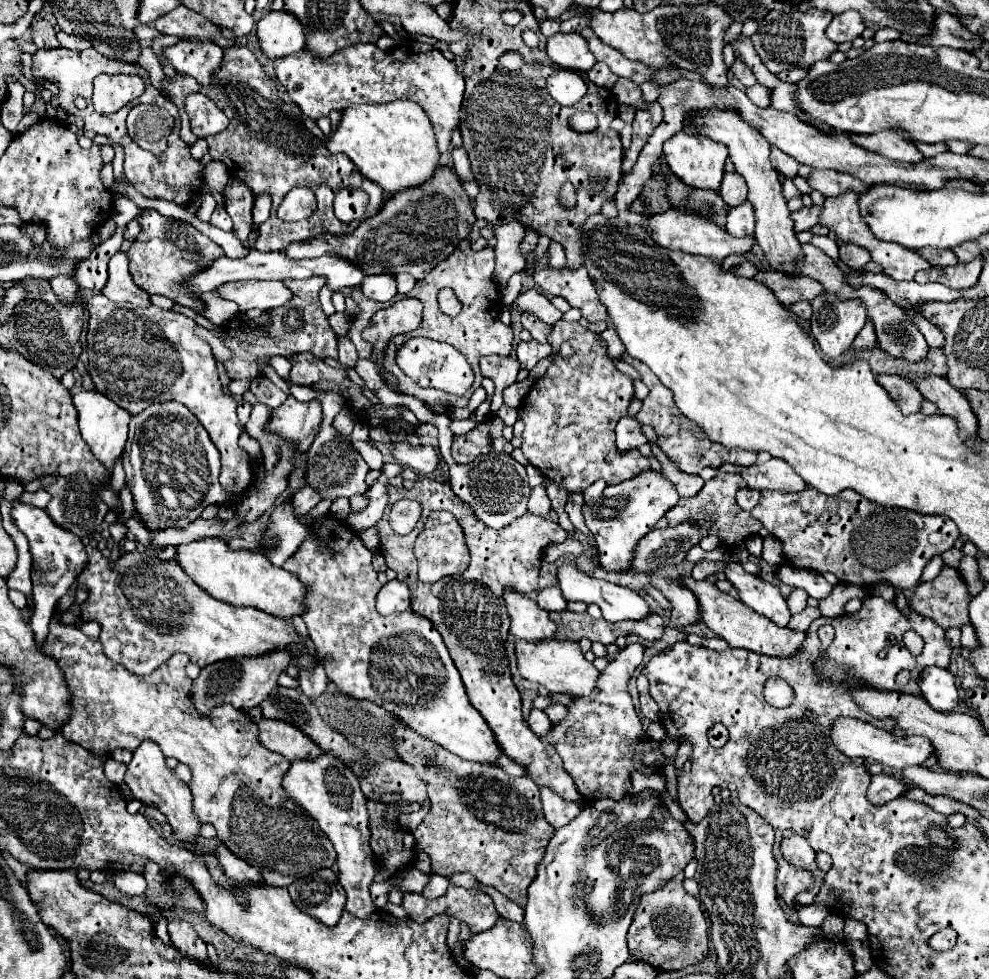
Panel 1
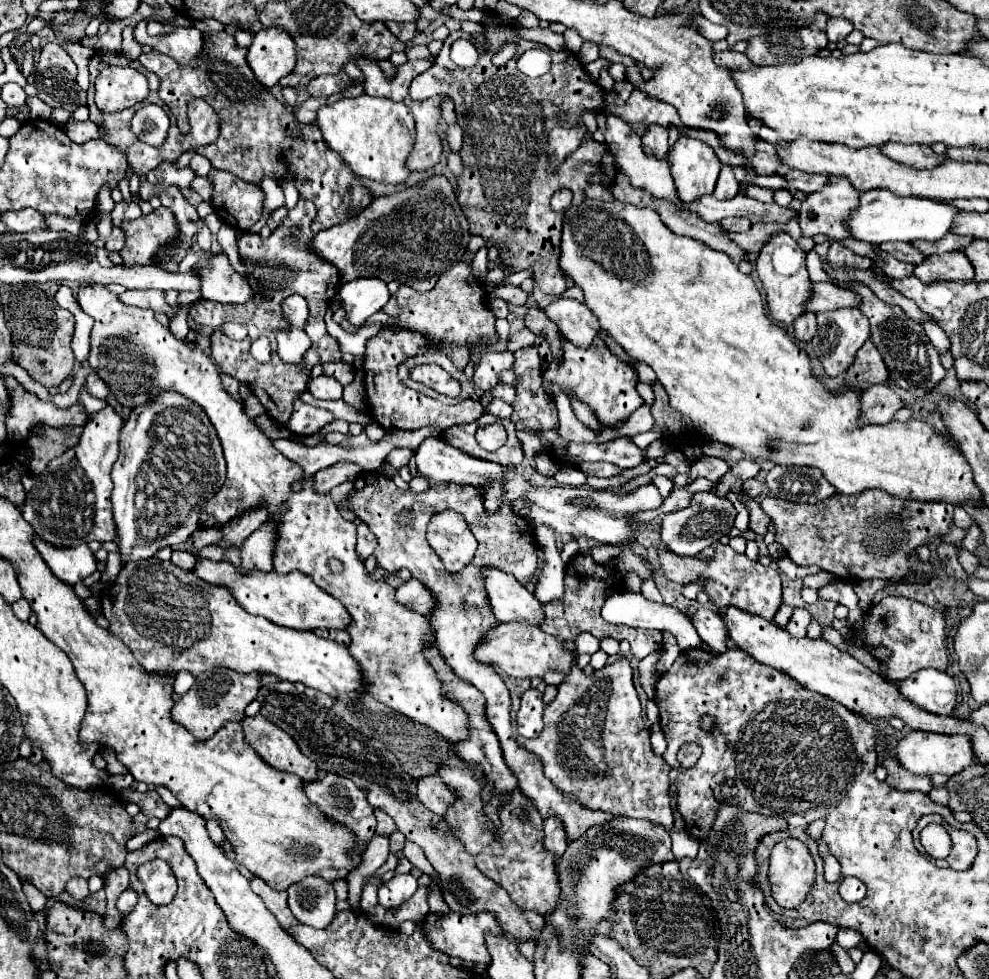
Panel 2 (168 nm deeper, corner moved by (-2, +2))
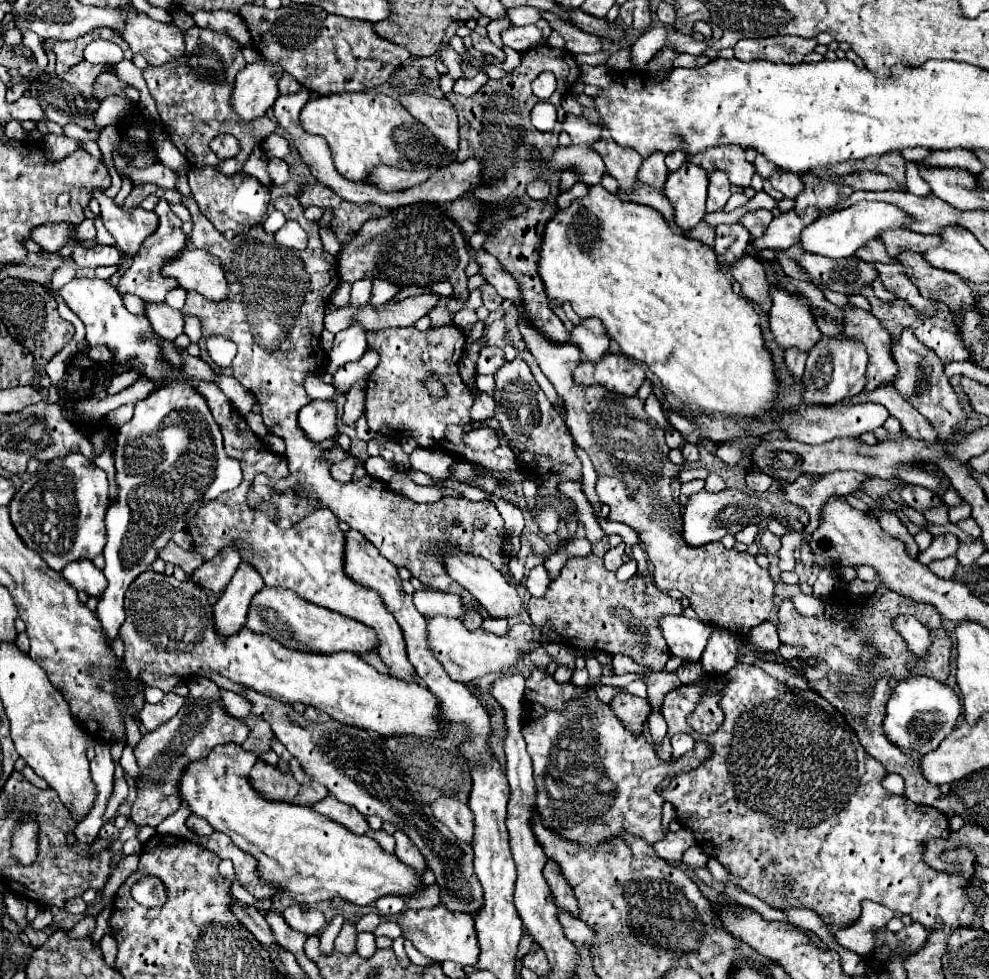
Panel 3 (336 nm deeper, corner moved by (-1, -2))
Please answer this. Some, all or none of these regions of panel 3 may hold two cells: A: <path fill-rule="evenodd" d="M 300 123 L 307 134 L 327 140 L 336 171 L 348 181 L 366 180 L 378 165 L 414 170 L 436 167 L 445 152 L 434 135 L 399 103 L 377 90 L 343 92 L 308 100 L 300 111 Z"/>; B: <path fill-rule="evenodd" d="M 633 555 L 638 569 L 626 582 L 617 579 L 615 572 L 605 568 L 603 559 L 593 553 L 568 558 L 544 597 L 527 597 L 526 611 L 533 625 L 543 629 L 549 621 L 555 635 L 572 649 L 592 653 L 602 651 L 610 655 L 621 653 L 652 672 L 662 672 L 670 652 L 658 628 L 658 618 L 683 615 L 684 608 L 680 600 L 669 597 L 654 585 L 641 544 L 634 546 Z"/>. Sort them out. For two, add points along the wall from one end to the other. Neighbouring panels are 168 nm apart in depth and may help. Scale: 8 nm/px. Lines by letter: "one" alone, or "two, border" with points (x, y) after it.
A: one
B: one

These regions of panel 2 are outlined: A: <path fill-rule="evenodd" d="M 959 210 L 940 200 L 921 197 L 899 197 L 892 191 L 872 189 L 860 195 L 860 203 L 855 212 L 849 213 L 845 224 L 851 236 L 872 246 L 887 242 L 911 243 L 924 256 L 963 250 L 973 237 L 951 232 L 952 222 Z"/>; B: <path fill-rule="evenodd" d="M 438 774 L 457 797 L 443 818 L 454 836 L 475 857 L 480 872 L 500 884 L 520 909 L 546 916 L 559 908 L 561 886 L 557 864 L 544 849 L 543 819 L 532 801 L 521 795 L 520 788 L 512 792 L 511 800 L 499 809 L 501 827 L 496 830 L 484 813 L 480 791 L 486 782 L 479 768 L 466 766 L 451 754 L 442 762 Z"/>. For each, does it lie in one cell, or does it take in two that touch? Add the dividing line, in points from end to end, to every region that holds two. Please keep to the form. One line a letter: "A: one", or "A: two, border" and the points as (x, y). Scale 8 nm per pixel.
A: two, border (951, 232), (935, 240), (917, 239), (910, 242)
B: one

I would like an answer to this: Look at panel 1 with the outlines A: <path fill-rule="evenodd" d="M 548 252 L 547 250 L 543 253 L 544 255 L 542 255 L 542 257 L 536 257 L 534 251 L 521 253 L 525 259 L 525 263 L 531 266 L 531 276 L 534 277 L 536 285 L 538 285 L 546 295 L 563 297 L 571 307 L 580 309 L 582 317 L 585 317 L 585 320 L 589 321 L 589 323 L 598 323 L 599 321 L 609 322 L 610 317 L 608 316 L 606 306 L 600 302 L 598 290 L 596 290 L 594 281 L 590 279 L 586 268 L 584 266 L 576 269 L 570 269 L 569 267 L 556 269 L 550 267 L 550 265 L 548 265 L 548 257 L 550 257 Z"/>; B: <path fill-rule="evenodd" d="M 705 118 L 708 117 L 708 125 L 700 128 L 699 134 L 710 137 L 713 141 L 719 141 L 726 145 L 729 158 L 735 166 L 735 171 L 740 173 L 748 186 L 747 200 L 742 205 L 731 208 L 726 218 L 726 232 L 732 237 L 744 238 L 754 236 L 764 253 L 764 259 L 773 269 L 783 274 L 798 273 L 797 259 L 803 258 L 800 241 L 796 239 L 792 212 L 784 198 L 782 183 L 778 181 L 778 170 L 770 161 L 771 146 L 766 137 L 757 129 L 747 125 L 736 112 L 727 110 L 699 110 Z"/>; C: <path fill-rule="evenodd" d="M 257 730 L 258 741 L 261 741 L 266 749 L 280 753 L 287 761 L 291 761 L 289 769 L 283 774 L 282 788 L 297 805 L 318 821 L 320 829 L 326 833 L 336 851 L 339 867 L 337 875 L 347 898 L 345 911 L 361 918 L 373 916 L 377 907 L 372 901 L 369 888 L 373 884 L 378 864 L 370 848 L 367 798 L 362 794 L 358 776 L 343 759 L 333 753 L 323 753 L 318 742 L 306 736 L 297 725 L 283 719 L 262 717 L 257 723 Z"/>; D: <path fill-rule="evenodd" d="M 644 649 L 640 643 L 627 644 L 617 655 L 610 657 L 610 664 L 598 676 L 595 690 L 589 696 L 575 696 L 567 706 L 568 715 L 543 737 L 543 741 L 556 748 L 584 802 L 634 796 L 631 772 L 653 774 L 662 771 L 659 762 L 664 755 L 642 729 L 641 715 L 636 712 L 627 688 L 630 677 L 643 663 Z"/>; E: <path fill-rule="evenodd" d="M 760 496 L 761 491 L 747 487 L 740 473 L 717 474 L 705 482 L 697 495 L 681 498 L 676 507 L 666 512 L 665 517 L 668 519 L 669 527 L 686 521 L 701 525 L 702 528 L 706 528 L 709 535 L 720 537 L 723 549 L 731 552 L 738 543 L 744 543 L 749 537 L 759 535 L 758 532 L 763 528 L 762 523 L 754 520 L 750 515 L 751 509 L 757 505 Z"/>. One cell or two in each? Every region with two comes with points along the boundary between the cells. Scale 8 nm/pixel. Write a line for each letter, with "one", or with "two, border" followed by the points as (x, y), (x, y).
A: one
B: two, border (747, 200), (753, 207), (755, 216), (754, 235)
C: two, border (322, 751), (313, 758), (296, 758), (291, 762)
D: one
E: two, border (746, 487), (744, 486), (735, 495), (734, 500), (744, 510), (749, 512)

